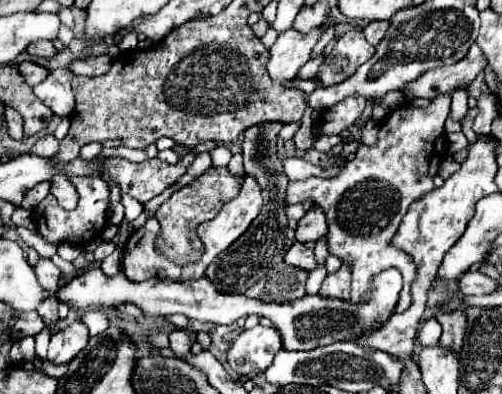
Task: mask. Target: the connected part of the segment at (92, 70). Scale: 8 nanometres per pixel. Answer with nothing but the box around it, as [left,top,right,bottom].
[69,56,111,76]

